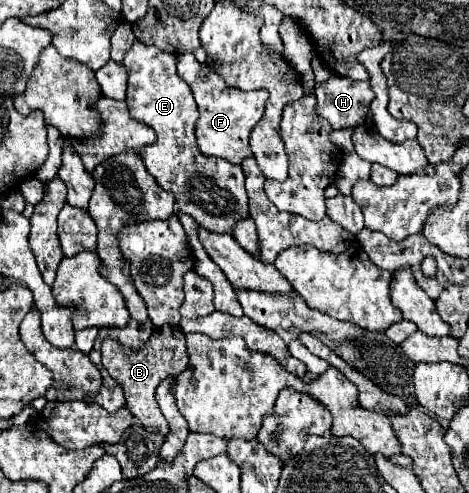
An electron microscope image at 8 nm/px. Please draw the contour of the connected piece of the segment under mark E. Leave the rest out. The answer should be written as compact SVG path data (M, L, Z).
M134 40L122 64L128 68L126 104L130 116L156 132L156 142L144 146L140 152L146 170L160 188L176 196L176 202L184 206L180 212L192 216L200 226L212 232L232 234L232 226L240 218L248 218L244 174L238 164L222 158L208 158L198 150L194 134L198 110L188 84L176 72L176 56Z

